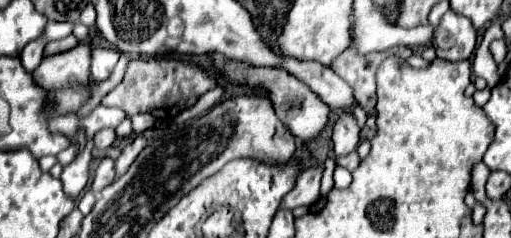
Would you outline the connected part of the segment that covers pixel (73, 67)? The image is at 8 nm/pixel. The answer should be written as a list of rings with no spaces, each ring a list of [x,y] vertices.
[[[79,43],[67,53],[45,55],[41,59],[41,65],[33,71],[33,79],[41,87],[49,89],[87,83],[91,77],[89,61],[91,61],[91,47],[87,43]]]

